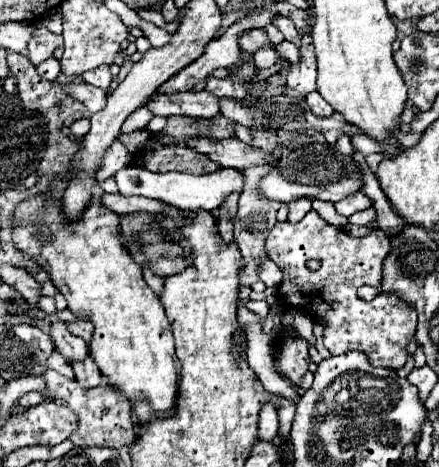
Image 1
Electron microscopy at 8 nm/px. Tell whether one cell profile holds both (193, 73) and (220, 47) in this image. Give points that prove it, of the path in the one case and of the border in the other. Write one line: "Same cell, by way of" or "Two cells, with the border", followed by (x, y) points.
Same cell, by way of (205, 60)

